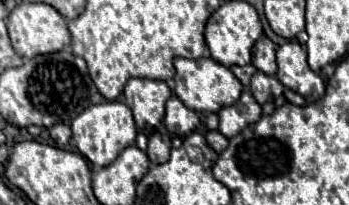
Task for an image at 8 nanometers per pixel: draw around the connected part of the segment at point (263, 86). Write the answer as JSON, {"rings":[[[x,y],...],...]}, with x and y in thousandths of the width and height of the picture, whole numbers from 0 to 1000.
{"rings":[[[736,346],[719,385],[719,454],[736,483],[736,502],[754,512],[754,502],[799,473],[811,454],[811,415],[794,395],[794,376]]]}

